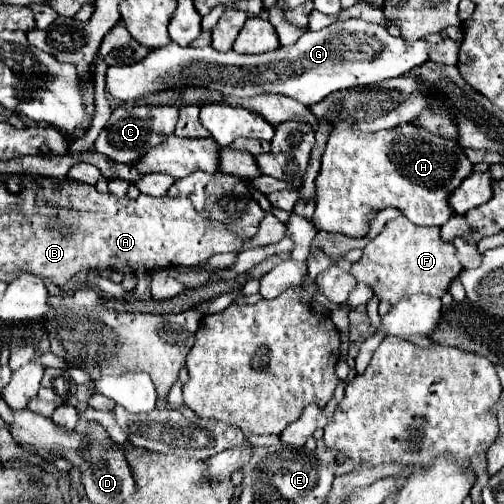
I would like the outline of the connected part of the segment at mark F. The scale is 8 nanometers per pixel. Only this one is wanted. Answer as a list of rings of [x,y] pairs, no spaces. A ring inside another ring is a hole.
[[[405,217],[387,221],[383,231],[365,245],[361,259],[351,267],[351,275],[359,283],[367,283],[379,299],[391,305],[415,293],[443,297],[461,271],[463,267],[457,261],[455,247],[441,239],[439,227],[417,226]]]

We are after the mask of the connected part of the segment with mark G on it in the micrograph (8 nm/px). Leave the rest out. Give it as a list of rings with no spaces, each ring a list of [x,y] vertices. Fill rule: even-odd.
[[[347,19],[347,21],[335,21],[329,27],[321,31],[305,31],[295,45],[291,47],[279,47],[269,53],[261,55],[241,55],[235,51],[219,53],[217,49],[209,47],[179,47],[177,43],[171,43],[169,47],[149,51],[145,59],[133,63],[133,65],[111,65],[105,73],[105,89],[107,93],[117,101],[135,101],[149,93],[167,91],[167,89],[181,89],[181,87],[207,87],[211,91],[219,91],[227,97],[255,97],[263,93],[281,93],[287,97],[297,99],[305,107],[319,103],[333,91],[357,87],[357,85],[371,85],[379,83],[389,77],[401,77],[407,71],[411,71],[417,65],[423,65],[427,61],[429,51],[427,41],[417,41],[411,47],[405,45],[401,37],[391,37],[385,25],[367,23],[363,19]]]

